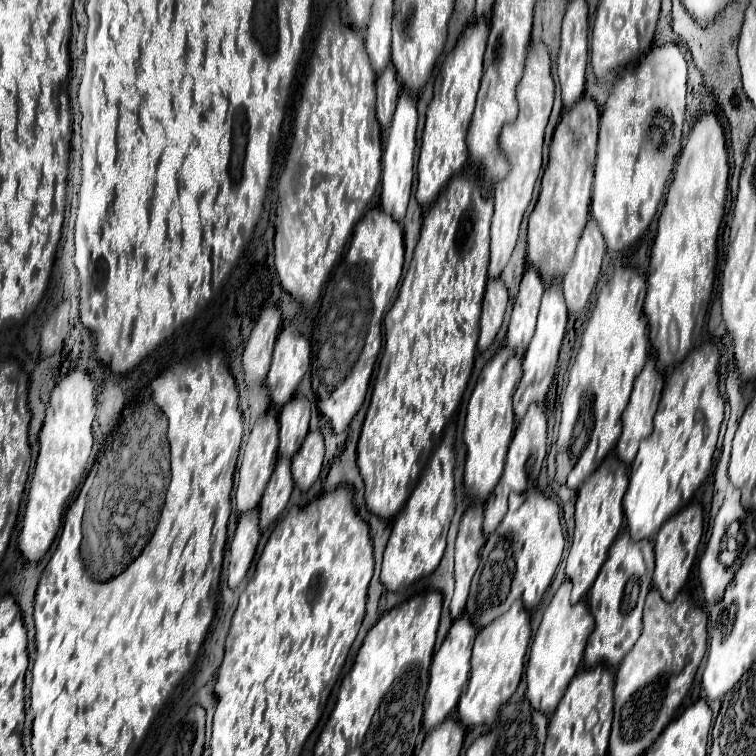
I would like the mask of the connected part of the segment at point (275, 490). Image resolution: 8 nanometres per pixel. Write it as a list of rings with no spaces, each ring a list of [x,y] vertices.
[[[283,459],[277,461],[275,473],[271,475],[271,481],[263,493],[263,501],[259,503],[261,511],[261,529],[267,529],[279,513],[285,509],[289,495],[293,491],[293,479],[291,479],[291,461]]]

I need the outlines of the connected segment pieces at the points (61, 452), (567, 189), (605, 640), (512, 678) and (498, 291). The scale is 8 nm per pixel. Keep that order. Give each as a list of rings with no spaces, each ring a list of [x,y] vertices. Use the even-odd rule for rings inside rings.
[[[71,369],[51,391],[45,423],[39,435],[39,457],[29,487],[23,529],[19,535],[19,549],[27,557],[27,561],[39,561],[47,553],[61,527],[61,517],[65,513],[67,499],[73,495],[73,491],[83,479],[93,445],[93,435],[91,435],[93,417],[95,417],[95,383],[85,371]]]
[[[583,97],[561,117],[551,141],[549,163],[541,179],[539,201],[529,217],[527,245],[529,263],[539,269],[543,281],[547,283],[555,277],[561,277],[569,269],[575,245],[587,223],[597,152],[597,129],[599,109],[591,97]]]
[[[624,530],[621,535],[617,537],[613,545],[609,550],[607,560],[601,567],[591,591],[589,591],[589,611],[595,619],[595,629],[587,641],[587,647],[585,647],[585,665],[587,667],[595,667],[595,665],[605,665],[605,667],[617,667],[621,663],[621,659],[627,655],[627,651],[635,645],[635,641],[639,639],[642,630],[642,615],[643,609],[635,607],[635,611],[623,611],[621,605],[623,605],[623,595],[625,595],[625,585],[629,581],[629,577],[637,577],[645,587],[649,585],[649,575],[651,575],[651,586],[652,586],[652,575],[655,566],[655,555],[653,545],[648,540],[640,542],[633,541],[627,530]]]
[[[515,601],[507,613],[485,625],[475,639],[473,655],[471,655],[471,673],[467,681],[467,689],[463,691],[457,703],[457,715],[463,725],[473,727],[487,723],[491,725],[499,713],[499,707],[509,701],[515,693],[521,675],[523,675],[523,661],[531,641],[531,625],[529,613],[525,611],[521,601]]]
[[[489,279],[485,287],[485,299],[483,299],[483,311],[481,311],[481,333],[477,343],[479,351],[485,351],[493,343],[503,323],[507,301],[509,297],[507,297],[505,283],[501,279]]]

